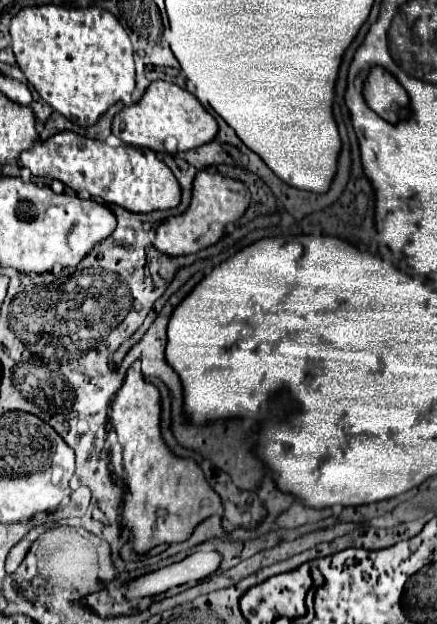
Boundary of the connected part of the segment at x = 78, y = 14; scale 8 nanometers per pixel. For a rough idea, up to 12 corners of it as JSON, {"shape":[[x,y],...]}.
{"shape":[[23,7],[9,33],[41,99],[81,127],[135,89],[101,7]]}

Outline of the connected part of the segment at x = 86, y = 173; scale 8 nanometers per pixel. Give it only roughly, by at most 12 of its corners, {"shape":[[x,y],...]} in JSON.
{"shape":[[61,131],[21,153],[33,175],[135,213],[181,201],[155,151]]}

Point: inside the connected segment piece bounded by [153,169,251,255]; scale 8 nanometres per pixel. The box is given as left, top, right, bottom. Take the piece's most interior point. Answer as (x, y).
(216, 200)

